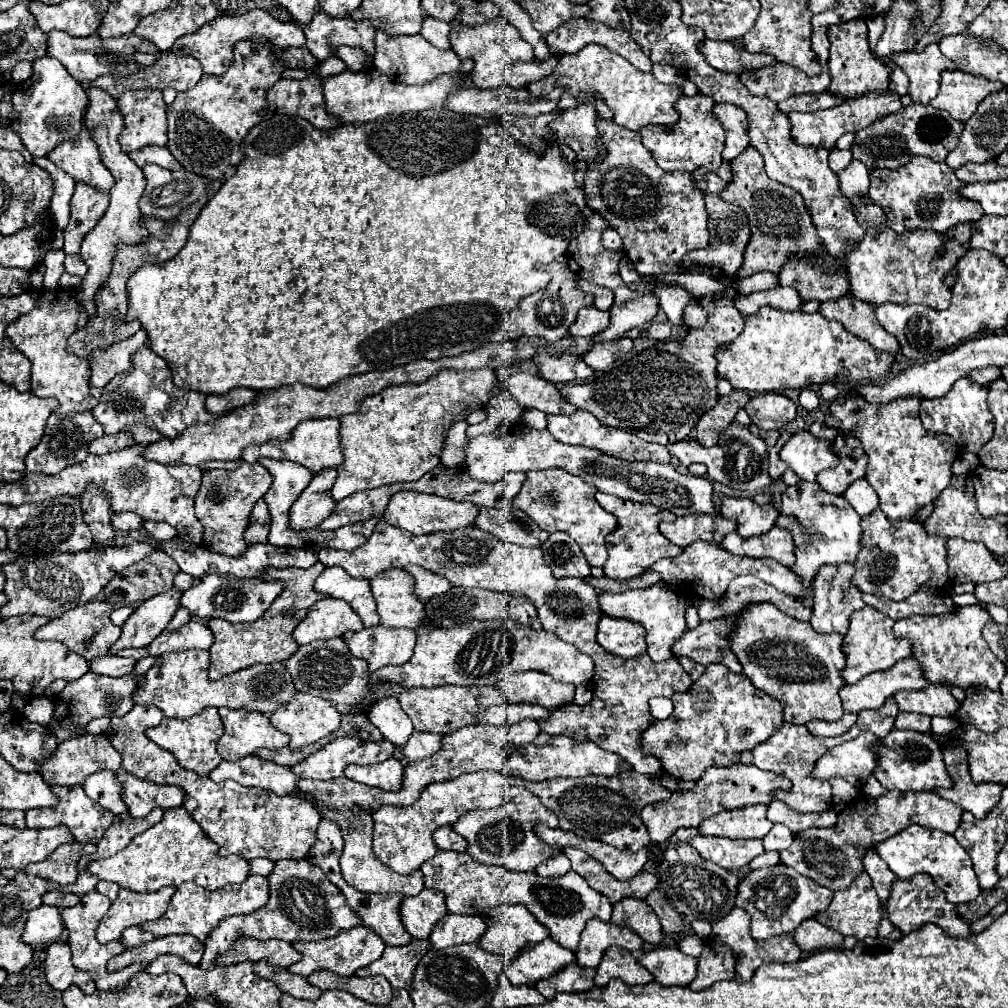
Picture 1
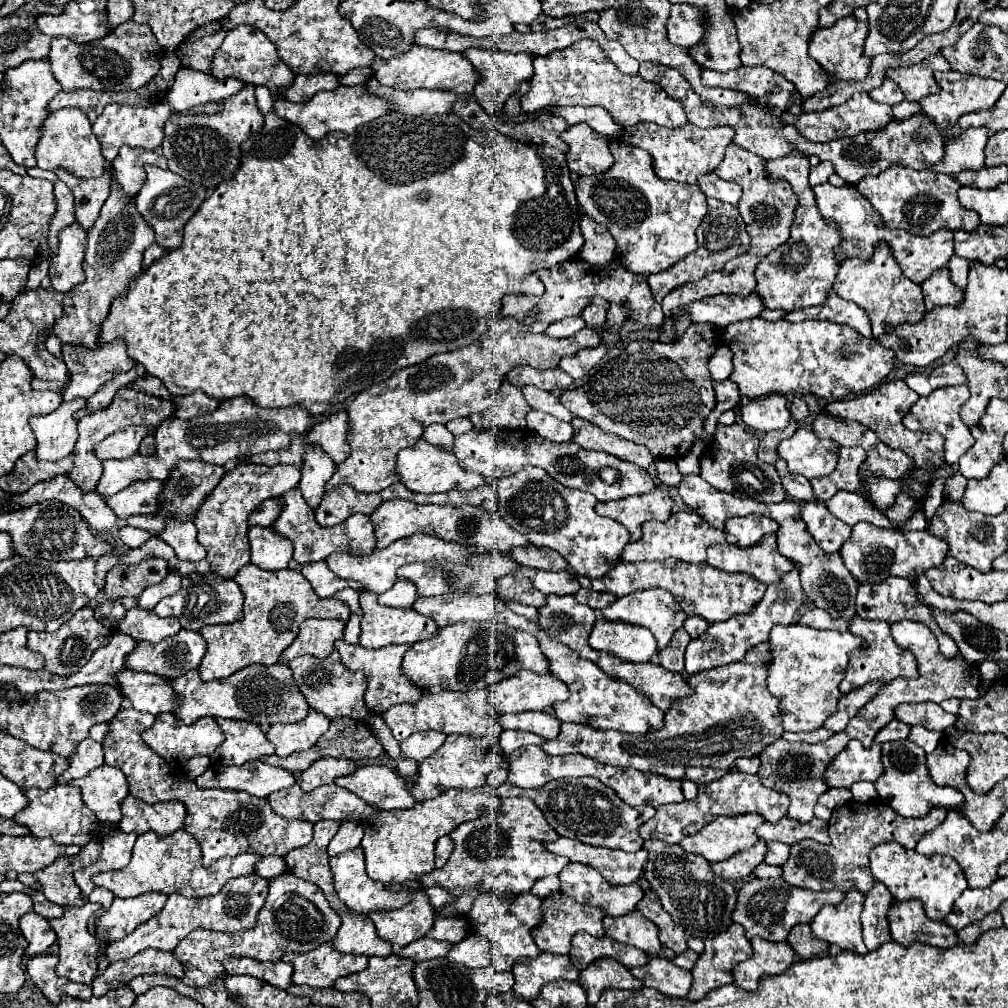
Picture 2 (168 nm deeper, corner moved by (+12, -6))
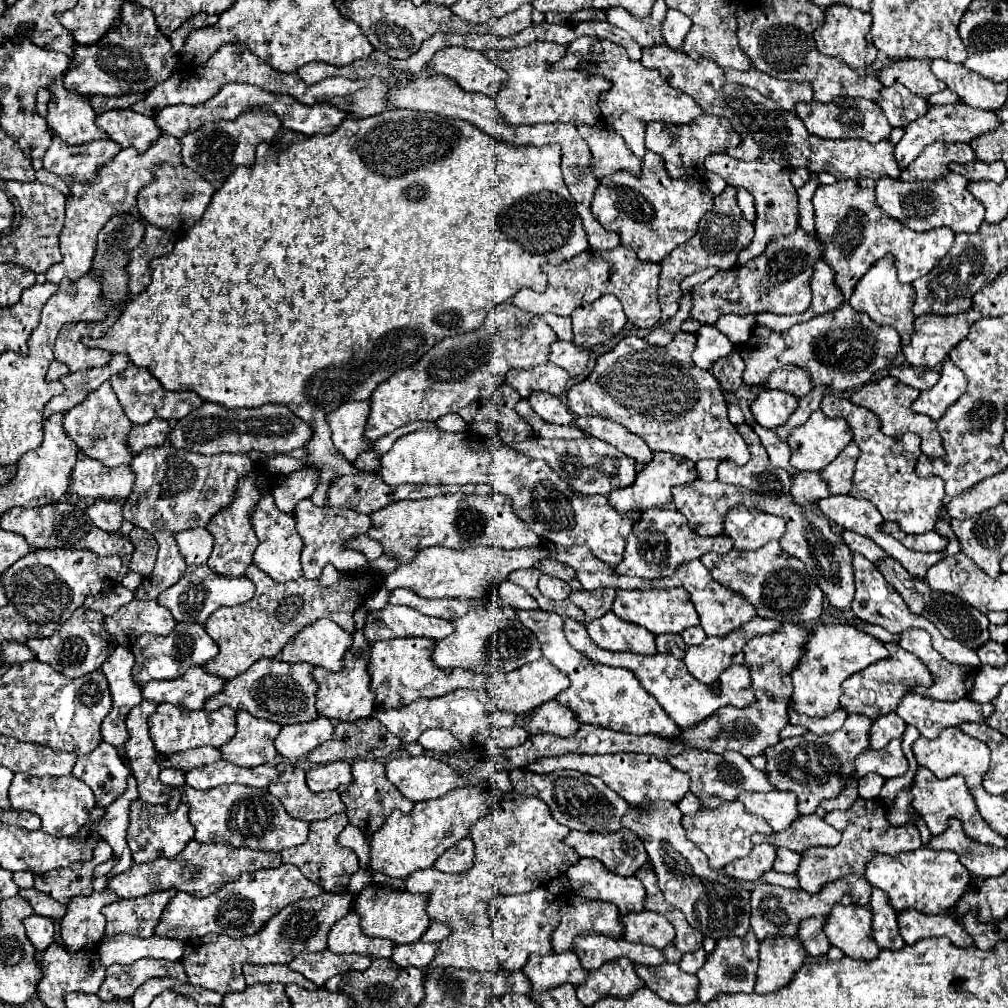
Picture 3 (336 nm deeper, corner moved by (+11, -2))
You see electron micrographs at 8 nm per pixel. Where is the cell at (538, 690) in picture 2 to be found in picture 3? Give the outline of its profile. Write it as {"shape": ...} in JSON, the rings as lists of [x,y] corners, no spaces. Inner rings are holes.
{"shape":[[[539,658],[537,662],[529,662],[507,674],[503,671],[492,672],[487,682],[487,694],[491,696],[497,710],[509,712],[509,714],[521,714],[521,712],[529,712],[531,708],[543,702],[553,700],[567,686],[569,686],[569,678],[563,672],[559,672],[555,666],[551,666],[545,658]],[[496,672],[497,674],[494,674]]]}

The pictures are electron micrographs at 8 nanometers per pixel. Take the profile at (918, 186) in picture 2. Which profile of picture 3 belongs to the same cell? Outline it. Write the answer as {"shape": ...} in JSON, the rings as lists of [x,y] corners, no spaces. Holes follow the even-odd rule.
{"shape":[[[949,172],[947,178],[935,182],[903,182],[899,178],[879,178],[875,186],[877,206],[881,206],[889,216],[903,222],[911,230],[923,232],[939,226],[947,226],[953,232],[977,232],[983,224],[983,204],[973,198],[967,190],[967,180],[959,174]]]}

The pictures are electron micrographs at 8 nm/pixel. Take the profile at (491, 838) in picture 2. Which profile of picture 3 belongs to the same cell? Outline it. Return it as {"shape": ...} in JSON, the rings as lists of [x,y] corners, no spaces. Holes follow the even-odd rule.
{"shape":[[[511,790],[505,794],[505,800],[497,812],[477,820],[469,828],[469,838],[475,844],[475,858],[473,858],[473,866],[465,874],[445,874],[445,872],[439,872],[437,868],[413,872],[405,880],[407,890],[409,892],[427,892],[431,896],[429,904],[427,904],[429,918],[433,922],[447,922],[453,928],[451,936],[439,944],[439,950],[437,950],[431,966],[455,966],[455,968],[473,968],[473,970],[491,970],[491,972],[501,970],[501,964],[493,950],[495,940],[493,940],[487,906],[499,894],[529,892],[539,886],[547,886],[551,880],[565,874],[565,870],[579,860],[575,850],[571,850],[569,846],[563,844],[563,838],[567,834],[569,834],[569,830],[551,816],[551,810],[545,802],[541,802],[539,798],[523,796],[523,794],[517,794],[515,790]]]}

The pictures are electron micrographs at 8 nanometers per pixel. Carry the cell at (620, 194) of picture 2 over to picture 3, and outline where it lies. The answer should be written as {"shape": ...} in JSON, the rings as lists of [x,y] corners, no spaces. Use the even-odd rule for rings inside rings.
{"shape":[[[647,152],[637,176],[621,170],[609,178],[601,178],[591,202],[593,216],[611,232],[619,234],[621,246],[635,250],[643,262],[661,262],[677,246],[693,238],[697,222],[713,208],[713,194],[695,178],[673,180],[667,176],[661,156]]]}

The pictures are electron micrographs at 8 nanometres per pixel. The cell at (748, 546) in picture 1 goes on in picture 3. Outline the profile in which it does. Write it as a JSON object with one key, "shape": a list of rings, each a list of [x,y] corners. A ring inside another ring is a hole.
{"shape":[[[769,542],[761,550],[753,552],[741,552],[735,548],[727,554],[709,552],[703,554],[701,562],[709,568],[717,582],[743,594],[757,608],[757,616],[761,618],[775,618],[783,624],[803,624],[815,622],[823,612],[823,592],[807,574],[803,562],[797,562],[797,558],[785,554],[779,548],[779,542]]]}

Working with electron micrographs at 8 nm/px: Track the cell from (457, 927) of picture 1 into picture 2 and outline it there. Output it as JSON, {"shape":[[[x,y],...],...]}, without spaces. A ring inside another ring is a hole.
{"shape":[[[420,938],[408,946],[404,946],[398,956],[400,958],[408,958],[408,960],[414,960],[416,964],[424,962],[424,960],[430,960],[430,958],[442,958],[448,954],[448,942],[438,942],[438,940],[432,940],[432,938]]]}

